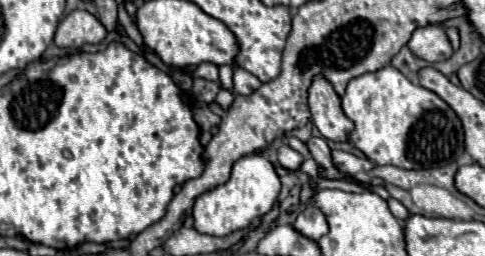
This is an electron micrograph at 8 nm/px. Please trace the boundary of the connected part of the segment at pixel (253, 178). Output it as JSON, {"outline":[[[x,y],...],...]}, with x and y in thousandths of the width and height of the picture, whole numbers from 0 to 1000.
{"outline":[[[505,605],[493,629],[485,629],[468,715],[443,738],[431,738],[406,770],[398,801],[398,855],[402,855],[398,887],[410,910],[443,918],[443,926],[460,926],[489,895],[501,895],[518,863],[542,848],[567,809],[575,738],[579,738],[579,715],[559,629],[551,629],[542,605]]]}

